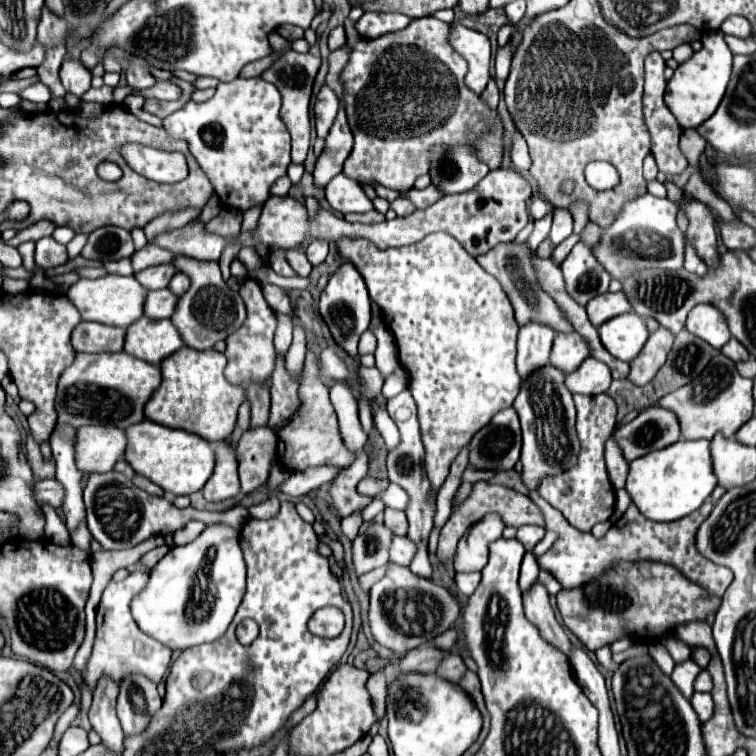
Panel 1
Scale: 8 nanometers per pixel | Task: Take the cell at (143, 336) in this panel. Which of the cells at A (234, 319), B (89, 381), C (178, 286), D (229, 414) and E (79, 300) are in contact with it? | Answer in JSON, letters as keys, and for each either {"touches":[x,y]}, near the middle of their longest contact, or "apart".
{"A":{"touches":[177,330]},"B":{"touches":[139,358]},"C":"apart","D":{"touches":[170,354]},"E":{"touches":[134,321]}}

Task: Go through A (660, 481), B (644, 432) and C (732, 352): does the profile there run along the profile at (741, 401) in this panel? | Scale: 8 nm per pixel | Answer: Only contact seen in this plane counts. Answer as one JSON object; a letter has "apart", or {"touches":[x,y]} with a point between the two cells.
{"A":{"touches":[697,439]},"B":{"touches":[676,418]},"C":{"touches":[727,356]}}

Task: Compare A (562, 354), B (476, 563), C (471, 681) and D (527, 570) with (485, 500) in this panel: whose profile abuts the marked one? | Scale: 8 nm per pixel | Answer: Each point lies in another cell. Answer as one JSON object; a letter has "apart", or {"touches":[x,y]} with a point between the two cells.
{"A":"apart","B":{"touches":[473,525]},"C":"apart","D":"apart"}

